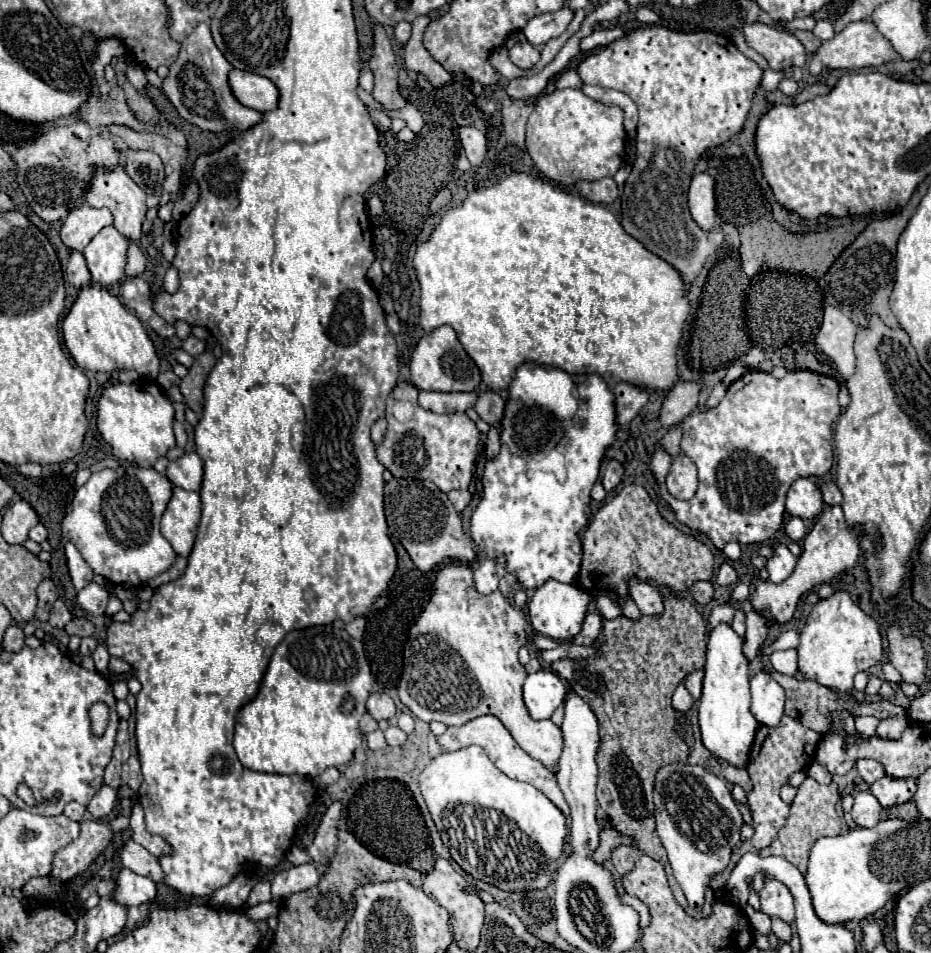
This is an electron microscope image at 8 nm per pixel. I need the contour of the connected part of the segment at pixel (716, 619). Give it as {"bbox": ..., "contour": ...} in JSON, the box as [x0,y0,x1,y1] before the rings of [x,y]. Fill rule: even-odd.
{"bbox":[708,603,734,629],"contour":[[[722,603],[722,605],[716,605],[712,611],[710,611],[710,617],[708,617],[708,629],[716,627],[716,623],[732,623],[732,617],[734,617],[734,605],[730,603]]]}

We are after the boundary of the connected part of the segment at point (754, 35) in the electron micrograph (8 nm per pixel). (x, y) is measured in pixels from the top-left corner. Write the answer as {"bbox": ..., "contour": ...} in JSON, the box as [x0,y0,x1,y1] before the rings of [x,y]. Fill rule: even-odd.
{"bbox":[744,23,806,69],"contour":[[[764,23],[744,25],[746,43],[766,57],[770,69],[788,69],[792,65],[802,67],[806,63],[804,45],[788,31],[778,31],[776,27]]]}

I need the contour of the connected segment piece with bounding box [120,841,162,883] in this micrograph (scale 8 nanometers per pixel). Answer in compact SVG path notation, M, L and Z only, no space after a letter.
M126 843L120 851L120 861L124 867L136 871L138 875L144 875L144 877L150 877L154 883L160 883L162 881L162 869L160 869L160 863L158 859L144 851L144 847L140 847L138 843Z

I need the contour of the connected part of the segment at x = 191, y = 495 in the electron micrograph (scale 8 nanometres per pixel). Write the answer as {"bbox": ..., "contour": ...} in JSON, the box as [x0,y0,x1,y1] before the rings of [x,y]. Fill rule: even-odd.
{"bbox":[160,487,201,557],"contour":[[[174,487],[174,495],[166,507],[166,513],[162,515],[160,531],[172,545],[172,549],[188,557],[201,517],[201,498],[196,491],[186,491],[182,487]]]}

